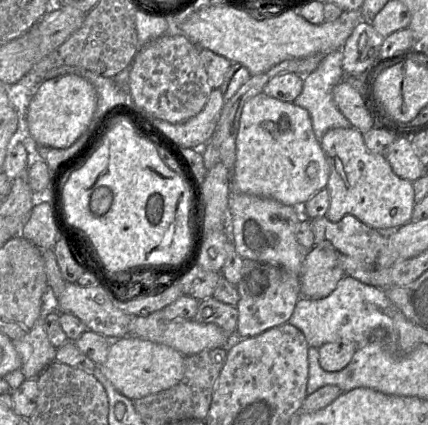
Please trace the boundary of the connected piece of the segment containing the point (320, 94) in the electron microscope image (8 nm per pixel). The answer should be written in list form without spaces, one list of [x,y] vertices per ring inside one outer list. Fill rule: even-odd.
[[[341,49],[326,54],[319,66],[304,76],[302,92],[293,101],[309,112],[319,143],[330,129],[352,127],[333,99],[333,88],[344,76],[342,59]]]

